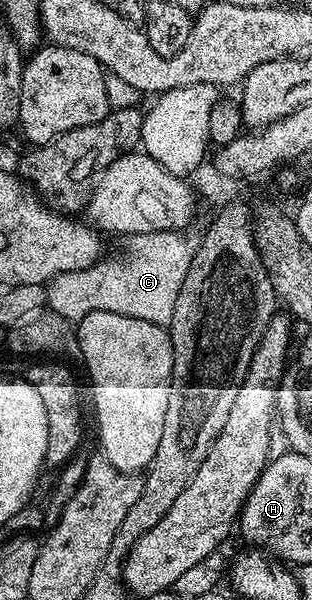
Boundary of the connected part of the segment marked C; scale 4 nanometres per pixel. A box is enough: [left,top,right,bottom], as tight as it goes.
[48,231,195,326]

